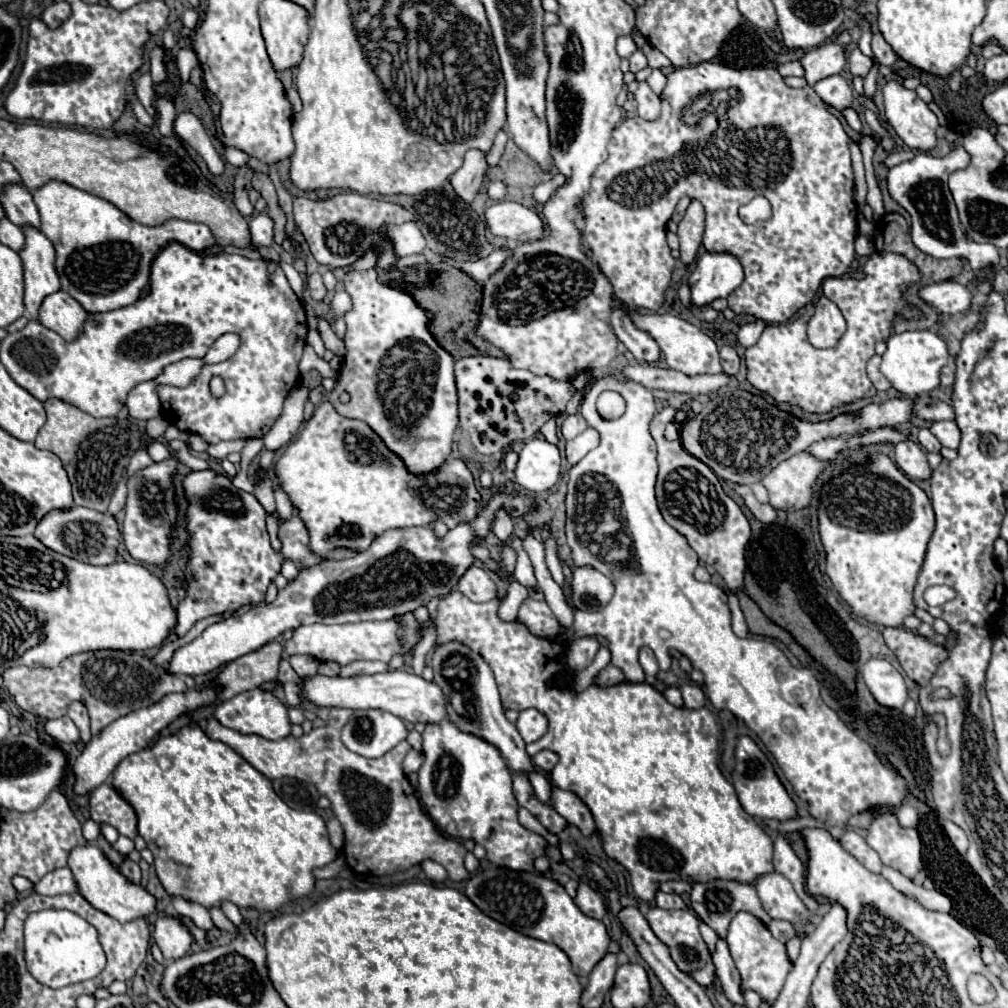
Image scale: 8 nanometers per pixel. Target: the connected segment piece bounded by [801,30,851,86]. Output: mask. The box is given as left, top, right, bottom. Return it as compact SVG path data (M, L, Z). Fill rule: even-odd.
M841 30L837 34L837 38L831 40L829 44L821 44L817 48L811 48L801 58L801 64L805 68L807 84L813 86L815 82L819 82L819 80L823 80L827 76L839 74L847 64L845 50L847 50L849 44L851 44L849 30Z

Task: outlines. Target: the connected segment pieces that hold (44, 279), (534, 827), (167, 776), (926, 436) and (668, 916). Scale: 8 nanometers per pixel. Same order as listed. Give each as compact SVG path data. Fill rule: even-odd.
M21 226L21 232L25 234L25 246L19 250L25 270L25 308L37 320L39 302L59 290L55 248L35 226Z
M521 807L519 808L518 819L521 825L525 828L543 836L550 845L559 848L559 838L545 829L527 809Z
M187 724L183 728L179 728L173 734L161 736L157 742L153 742L151 746L143 748L141 752L135 752L131 756L127 756L113 772L113 780L111 780L111 788L115 788L135 810L137 814L137 830L139 836L143 836L143 840L147 842L147 848L151 850L151 854L155 856L155 870L157 876L163 884L163 888L167 890L169 896L183 896L191 902L197 902L205 908L209 906L219 906L223 900L233 902L235 906L245 906L245 908L257 908L257 910L269 910L275 912L279 910L283 904L297 900L301 896L307 896L313 886L315 886L315 878L311 874L313 868L321 868L331 864L333 860L337 860L339 850L335 850L329 842L327 836L327 828L325 828L325 820L314 810L295 810L289 808L273 790L271 780L265 778L259 770L255 770L243 756L239 756L235 750L231 750L227 744L217 742L207 738L207 734L199 728L199 724ZM159 758L169 758L171 760L171 768L169 770L161 770L161 766L157 764Z
M921 428L919 430L919 444L927 450L927 452L941 452L941 444L939 444L939 440L927 430L927 428Z
M649 908L645 914L651 930L659 936L659 940L663 940L671 952L673 962L677 964L677 968L685 974L689 974L699 986L703 988L711 988L715 982L715 966L711 962L711 954L707 944L703 942L701 934L699 934L699 926L697 926L697 916L693 914L693 910L683 908L683 910L663 910L663 908Z

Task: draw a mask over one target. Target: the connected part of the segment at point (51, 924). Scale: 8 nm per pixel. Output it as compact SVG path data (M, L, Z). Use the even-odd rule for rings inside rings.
M39 910L25 920L25 962L29 974L49 988L63 988L99 976L107 956L99 944L99 932L85 918L71 910Z

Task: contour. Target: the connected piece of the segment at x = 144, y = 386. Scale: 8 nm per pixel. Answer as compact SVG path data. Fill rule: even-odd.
M141 382L137 384L127 396L129 414L137 420L151 420L161 416L161 404L157 398L155 382Z

